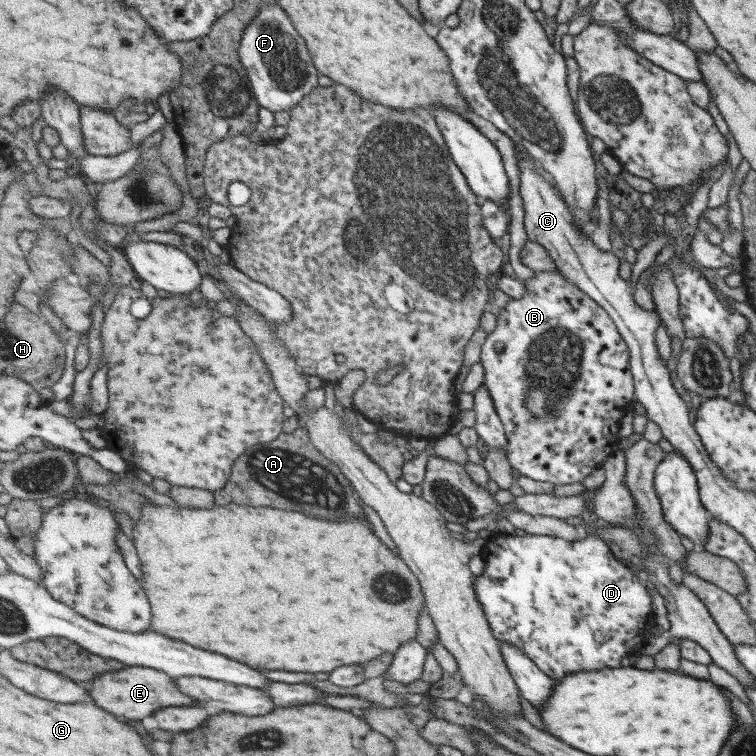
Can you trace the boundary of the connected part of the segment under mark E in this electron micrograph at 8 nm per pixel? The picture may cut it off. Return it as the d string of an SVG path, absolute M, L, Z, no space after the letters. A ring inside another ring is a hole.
M127 665L115 672L105 672L86 685L88 694L98 706L120 718L130 720L139 721L141 718L147 718L155 710L167 708L167 706L197 706L199 704L195 698L181 691L176 679L169 673L153 667Z

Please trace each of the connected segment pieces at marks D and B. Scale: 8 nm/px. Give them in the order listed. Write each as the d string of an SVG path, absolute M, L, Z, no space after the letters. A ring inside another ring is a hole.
M586 533L586 536L577 541L569 541L563 537L553 537L545 534L529 534L524 536L501 535L497 538L491 538L483 543L484 550L482 556L484 557L485 571L481 575L475 575L473 582L475 582L477 595L485 614L487 614L489 624L492 625L493 634L500 642L509 642L515 644L517 648L521 648L547 676L557 680L563 680L569 674L575 672L583 672L583 670L603 670L603 668L621 668L623 658L627 658L629 654L639 656L639 648L643 648L643 644L647 642L647 638L651 635L653 630L653 591L650 593L649 588L644 582L642 574L635 575L635 572L621 562L609 548L607 541L597 535L597 533Z
M536 272L533 277L521 280L527 285L527 294L523 298L512 299L505 308L497 311L497 328L489 333L482 348L481 362L485 369L485 384L495 402L498 416L501 418L507 436L505 448L509 464L516 469L520 475L539 480L551 482L553 485L565 485L581 483L595 468L597 464L603 464L613 453L613 436L615 436L615 453L621 446L619 436L619 422L629 412L629 405L636 398L636 384L632 373L630 350L624 336L619 332L618 326L605 308L597 304L591 296L585 294L581 288L572 281L565 280L560 272Z

